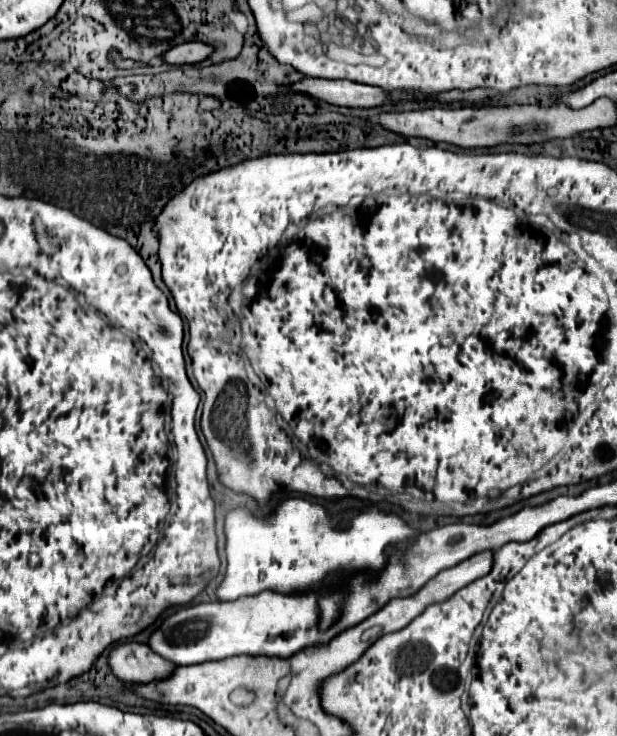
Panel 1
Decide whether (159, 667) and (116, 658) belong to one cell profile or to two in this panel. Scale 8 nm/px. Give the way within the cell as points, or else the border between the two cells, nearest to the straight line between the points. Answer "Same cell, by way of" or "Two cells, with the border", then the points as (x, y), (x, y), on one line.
Same cell, by way of (119, 661)

